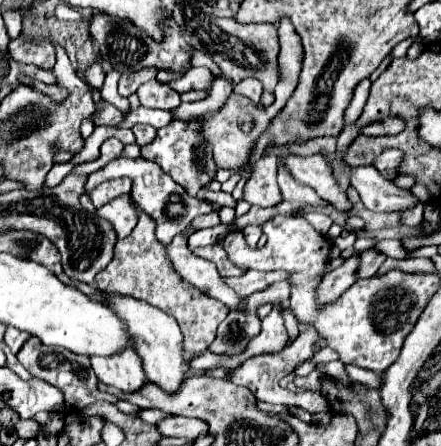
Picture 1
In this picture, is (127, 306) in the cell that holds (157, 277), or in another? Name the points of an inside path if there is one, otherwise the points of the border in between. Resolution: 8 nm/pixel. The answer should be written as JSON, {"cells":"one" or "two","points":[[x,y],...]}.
{"cells":"two","points":[[105,294],[117,294],[142,299],[144,302],[149,303],[149,305],[157,307],[157,309],[164,311],[167,315],[174,317]]}

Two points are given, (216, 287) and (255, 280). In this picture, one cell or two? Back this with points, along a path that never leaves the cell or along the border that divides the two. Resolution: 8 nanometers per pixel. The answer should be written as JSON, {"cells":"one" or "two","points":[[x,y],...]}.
{"cells":"two","points":[[225,279],[226,282],[230,284],[230,286],[240,296],[243,296],[245,298]]}

